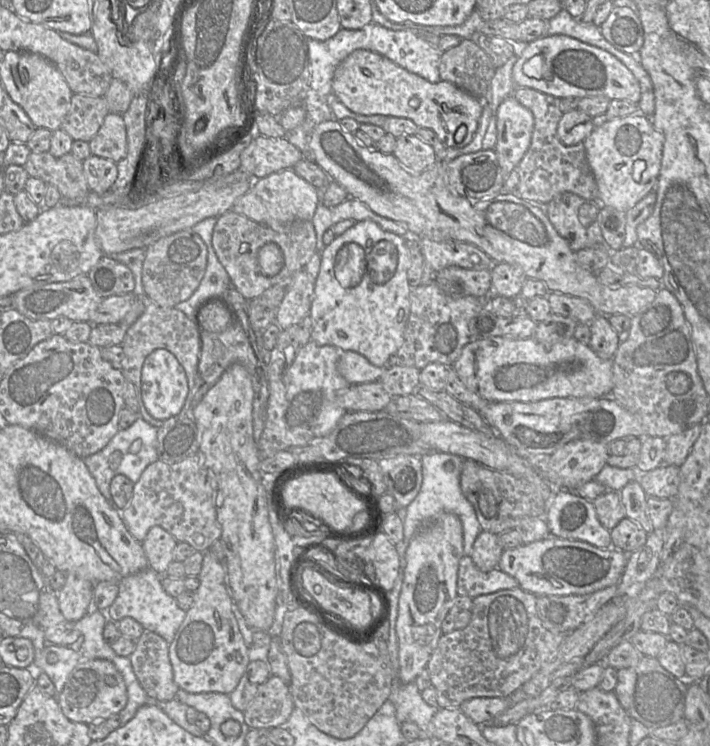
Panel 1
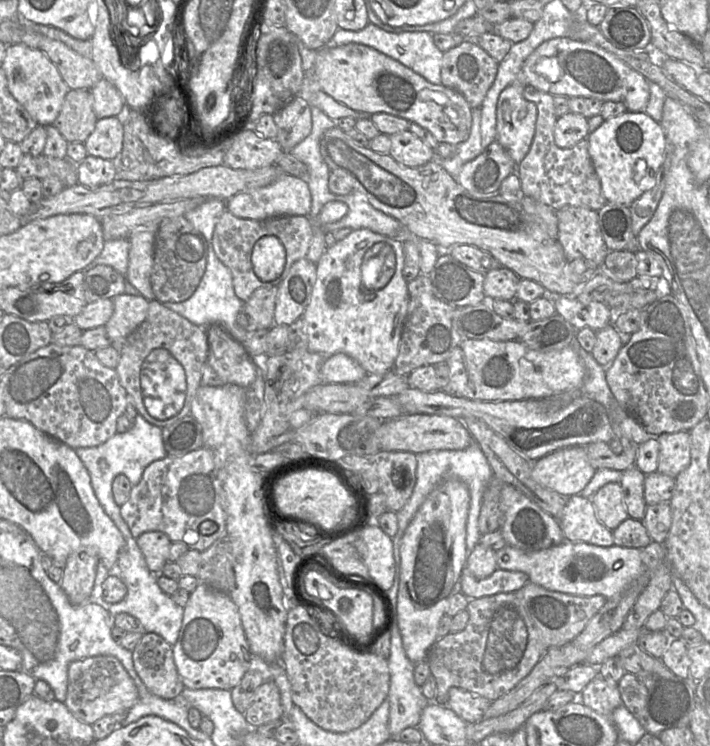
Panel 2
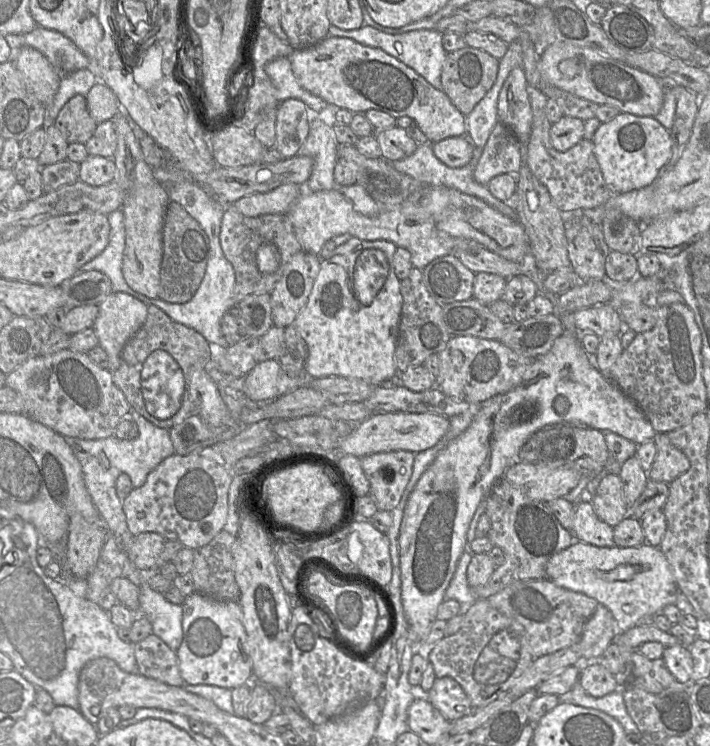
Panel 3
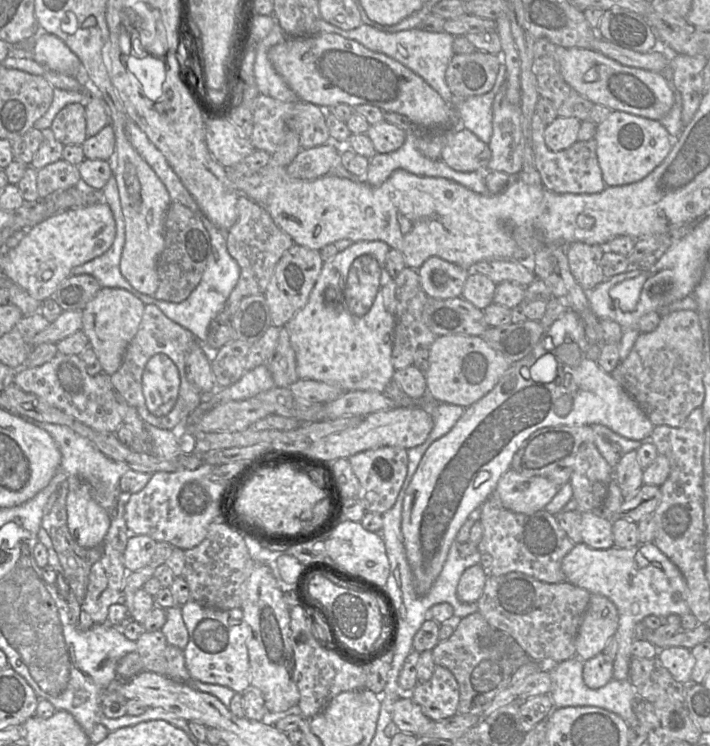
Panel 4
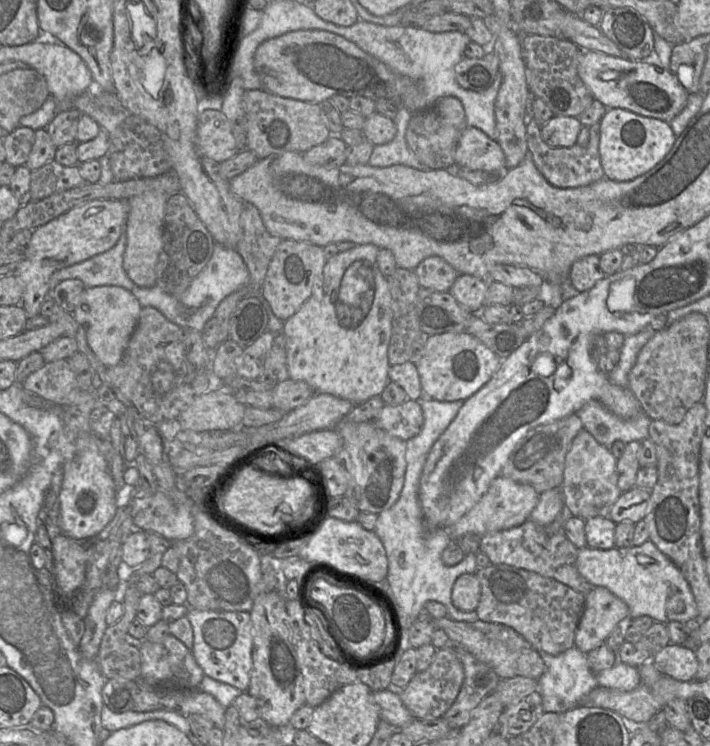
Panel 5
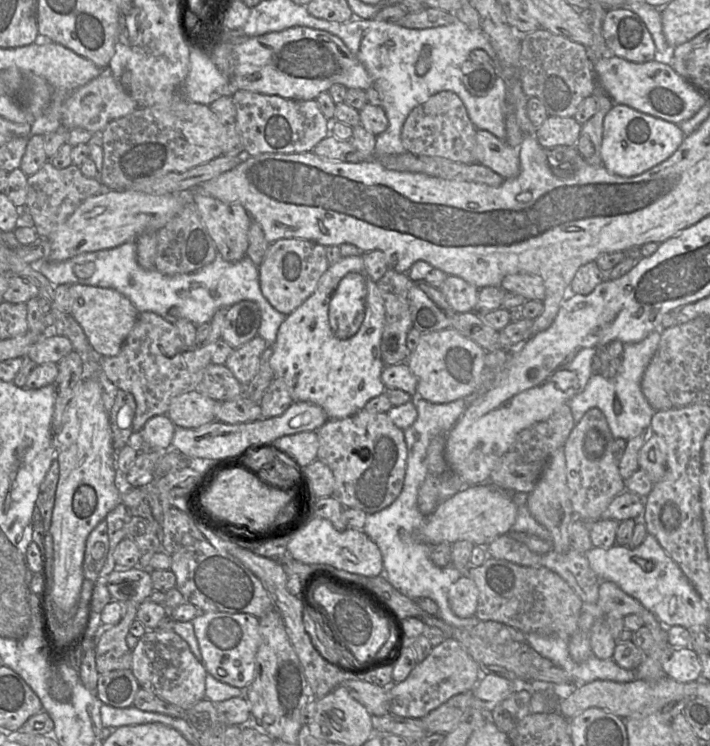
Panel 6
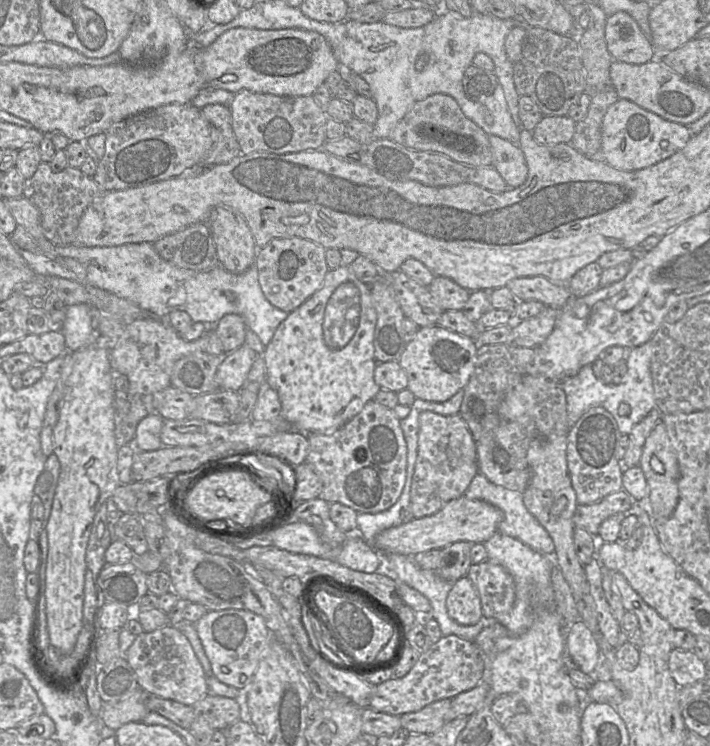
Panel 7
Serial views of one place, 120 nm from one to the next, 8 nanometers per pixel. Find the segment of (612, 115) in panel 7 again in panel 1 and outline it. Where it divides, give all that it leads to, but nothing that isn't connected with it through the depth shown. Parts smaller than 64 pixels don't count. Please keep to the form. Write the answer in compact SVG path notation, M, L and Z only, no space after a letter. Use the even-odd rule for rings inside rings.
M638 112L610 119L594 128L583 144L598 188L597 201L601 206L627 212L647 194L655 191L662 162L664 135L653 126L649 117ZM637 160L646 162L646 168L638 182L632 176Z

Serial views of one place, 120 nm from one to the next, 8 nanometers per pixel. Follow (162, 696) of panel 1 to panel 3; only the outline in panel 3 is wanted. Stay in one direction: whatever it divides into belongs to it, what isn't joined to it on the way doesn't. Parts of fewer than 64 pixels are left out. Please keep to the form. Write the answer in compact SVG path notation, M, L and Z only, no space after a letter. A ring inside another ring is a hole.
M151 634L134 645L134 655L141 675L170 686L184 687L176 652L158 636Z

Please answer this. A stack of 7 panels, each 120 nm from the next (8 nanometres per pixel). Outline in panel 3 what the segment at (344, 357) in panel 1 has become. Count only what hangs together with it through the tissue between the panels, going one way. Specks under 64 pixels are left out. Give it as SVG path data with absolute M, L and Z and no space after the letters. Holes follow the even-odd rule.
M266 360L257 363L244 377L243 392L251 401L265 403L298 388L307 387L310 379L317 378L310 378L306 373L296 377L290 377L283 371L277 360Z

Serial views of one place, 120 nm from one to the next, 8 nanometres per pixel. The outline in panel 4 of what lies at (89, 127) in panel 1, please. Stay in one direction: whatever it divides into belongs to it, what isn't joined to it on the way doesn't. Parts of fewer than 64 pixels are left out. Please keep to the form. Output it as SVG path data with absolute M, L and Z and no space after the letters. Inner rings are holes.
M71 103L63 107L53 119L50 129L64 146L82 145L87 138L84 105Z

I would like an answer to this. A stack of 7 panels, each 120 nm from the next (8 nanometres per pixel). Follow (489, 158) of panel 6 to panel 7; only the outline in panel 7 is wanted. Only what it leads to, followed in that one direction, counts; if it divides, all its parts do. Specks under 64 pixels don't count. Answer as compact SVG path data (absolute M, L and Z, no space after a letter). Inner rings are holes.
M488 135L488 140L493 155L492 167L509 188L521 186L527 179L528 167L519 146L493 135Z

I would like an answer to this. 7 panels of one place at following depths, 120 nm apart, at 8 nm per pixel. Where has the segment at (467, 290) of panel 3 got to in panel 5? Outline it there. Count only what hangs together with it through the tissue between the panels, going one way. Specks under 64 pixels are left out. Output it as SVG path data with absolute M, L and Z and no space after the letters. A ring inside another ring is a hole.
M439 256L425 258L414 270L420 288L448 292L459 273Z

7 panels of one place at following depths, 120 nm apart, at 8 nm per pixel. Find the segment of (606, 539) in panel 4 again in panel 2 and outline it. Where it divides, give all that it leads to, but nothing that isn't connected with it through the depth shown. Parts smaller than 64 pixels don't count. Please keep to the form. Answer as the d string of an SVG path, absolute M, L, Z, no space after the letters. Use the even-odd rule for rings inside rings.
M581 495L567 497L558 522L566 541L586 542L601 547L614 545L613 532L598 520L591 498Z

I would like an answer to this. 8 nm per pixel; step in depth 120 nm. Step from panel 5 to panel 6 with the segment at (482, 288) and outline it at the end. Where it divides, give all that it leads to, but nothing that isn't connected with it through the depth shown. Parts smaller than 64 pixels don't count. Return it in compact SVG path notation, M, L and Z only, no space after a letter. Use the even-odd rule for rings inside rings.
M447 275L438 289L456 313L473 311L478 301L479 289L457 276Z

